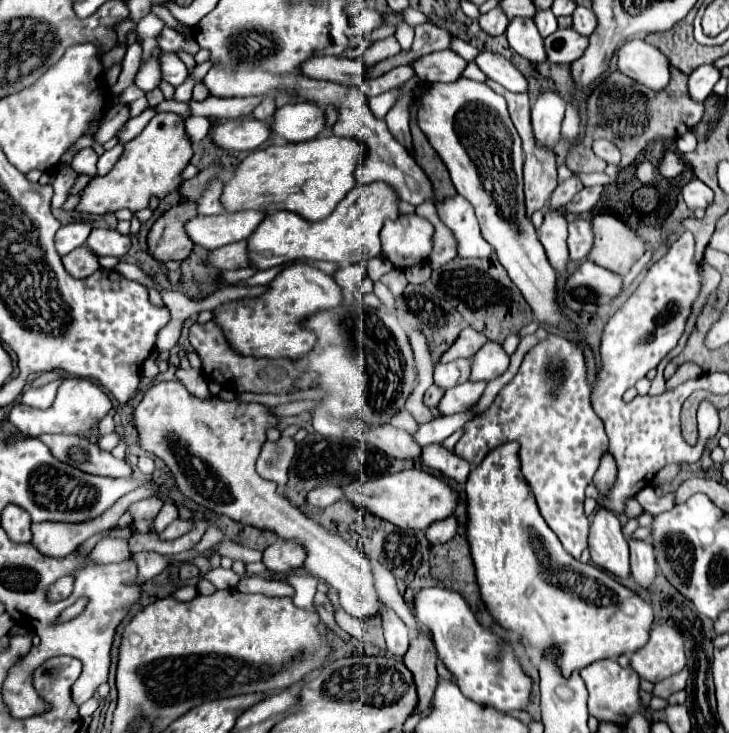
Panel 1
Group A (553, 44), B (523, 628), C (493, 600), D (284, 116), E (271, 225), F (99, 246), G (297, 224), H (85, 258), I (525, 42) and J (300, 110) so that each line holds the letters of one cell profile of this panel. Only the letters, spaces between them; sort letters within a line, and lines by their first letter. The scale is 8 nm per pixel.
A
B C
D J
E G
F
H
I

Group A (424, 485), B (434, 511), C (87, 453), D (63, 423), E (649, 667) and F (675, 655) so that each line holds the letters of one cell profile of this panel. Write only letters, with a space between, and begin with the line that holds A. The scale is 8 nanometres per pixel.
A B
C
D
E F

